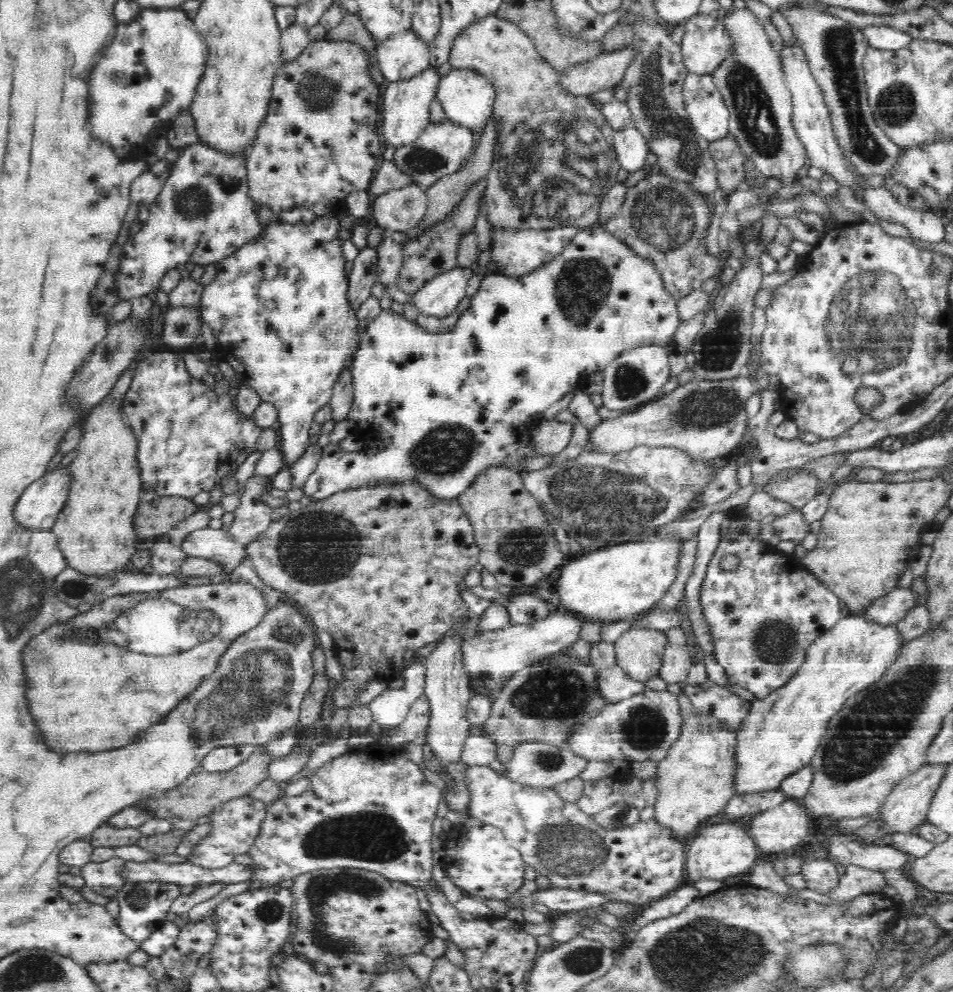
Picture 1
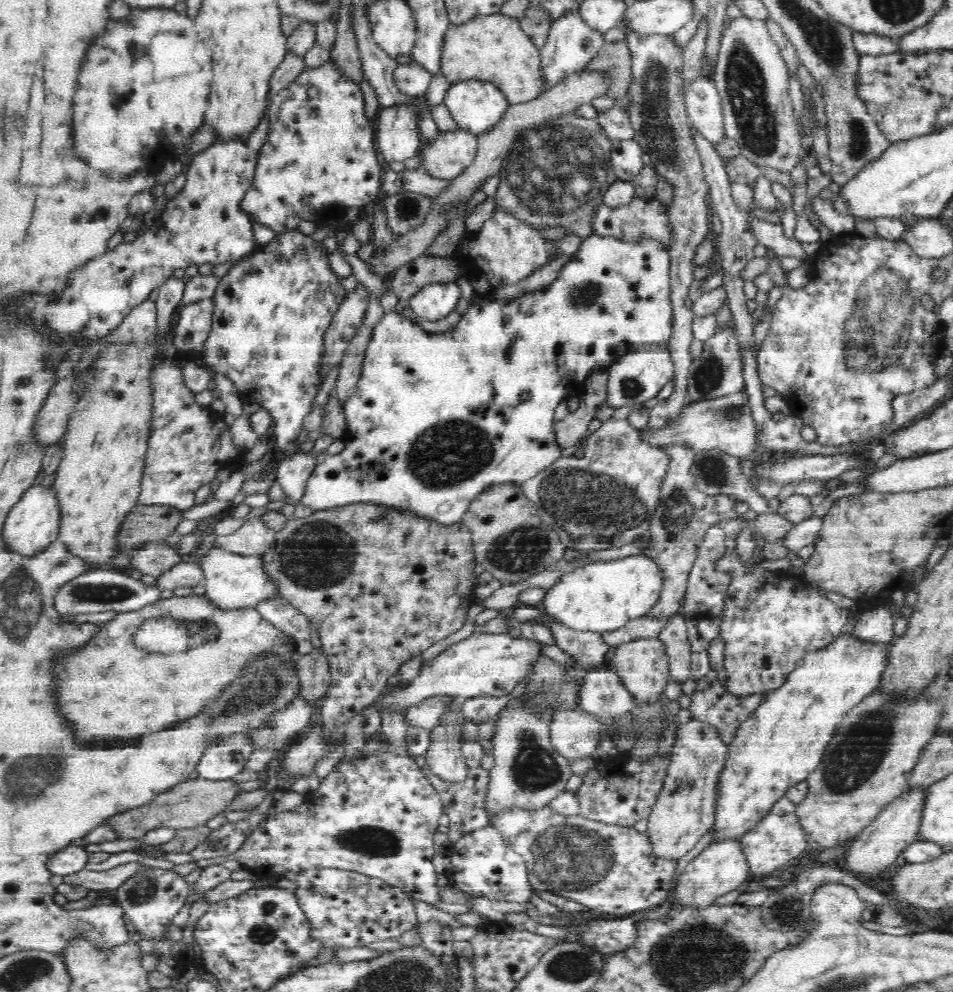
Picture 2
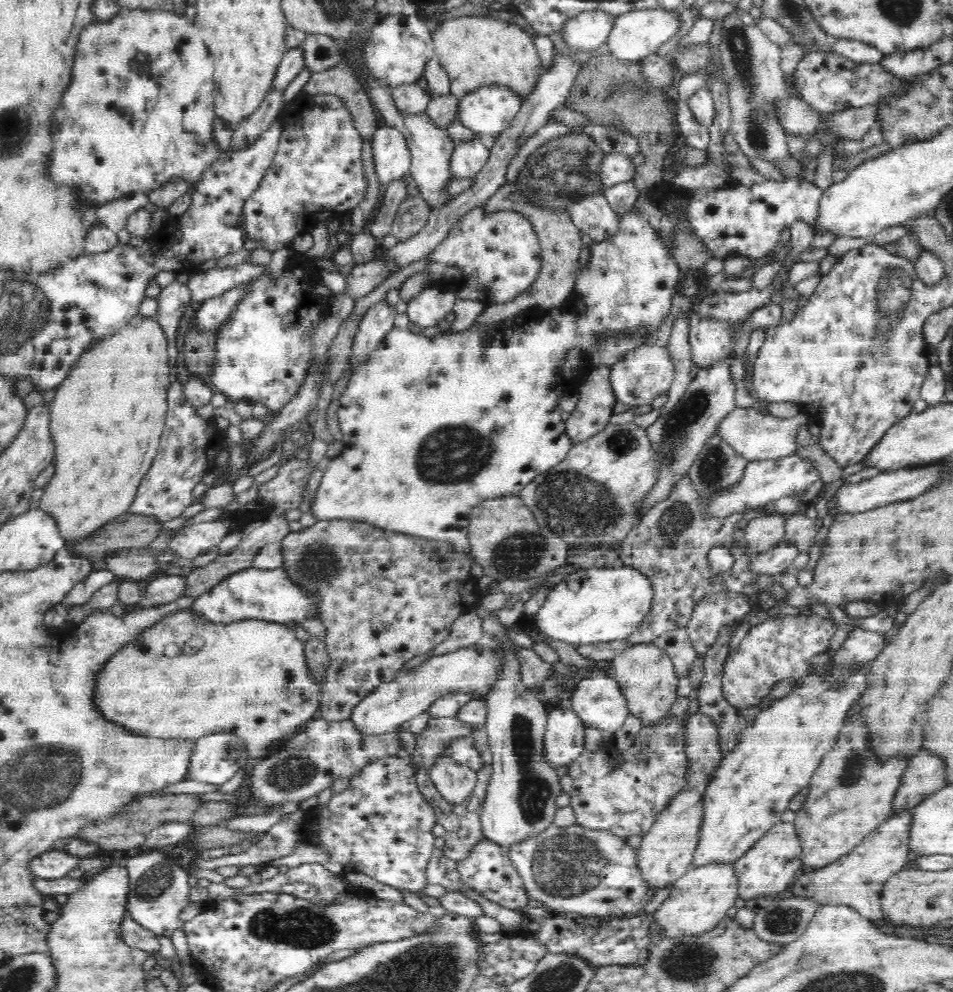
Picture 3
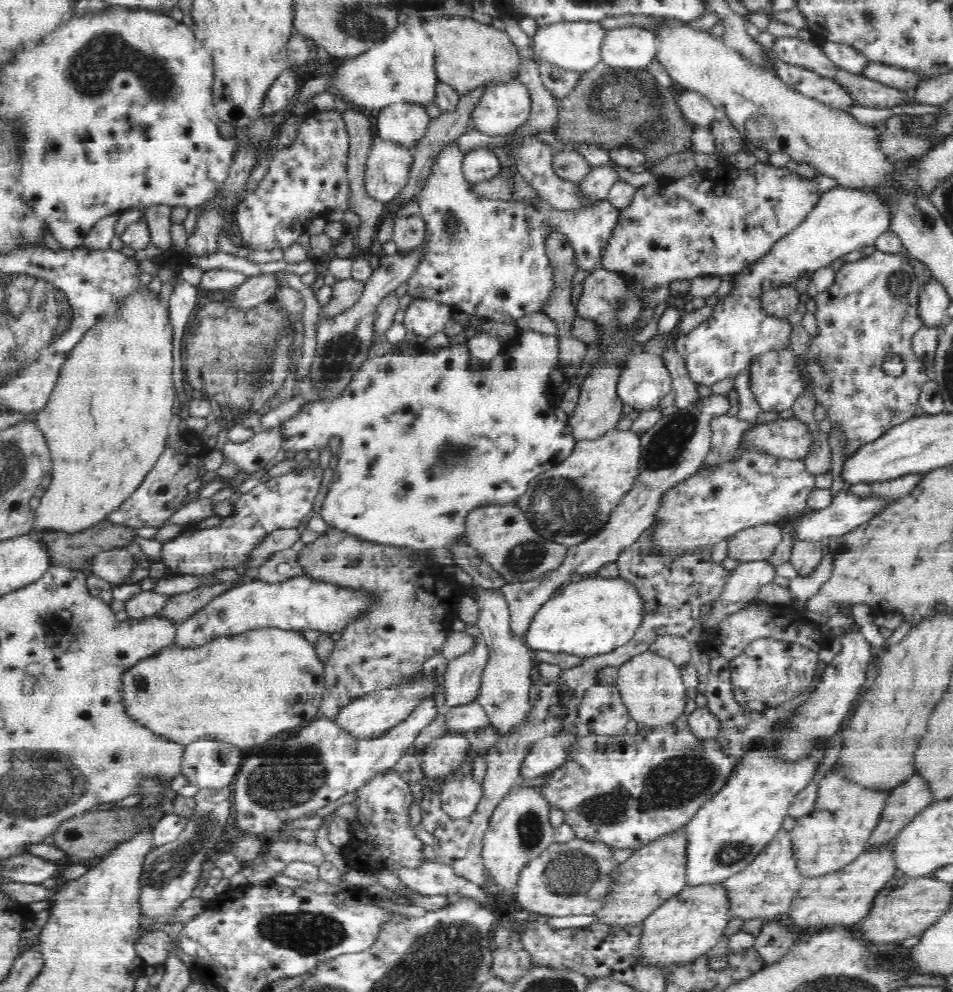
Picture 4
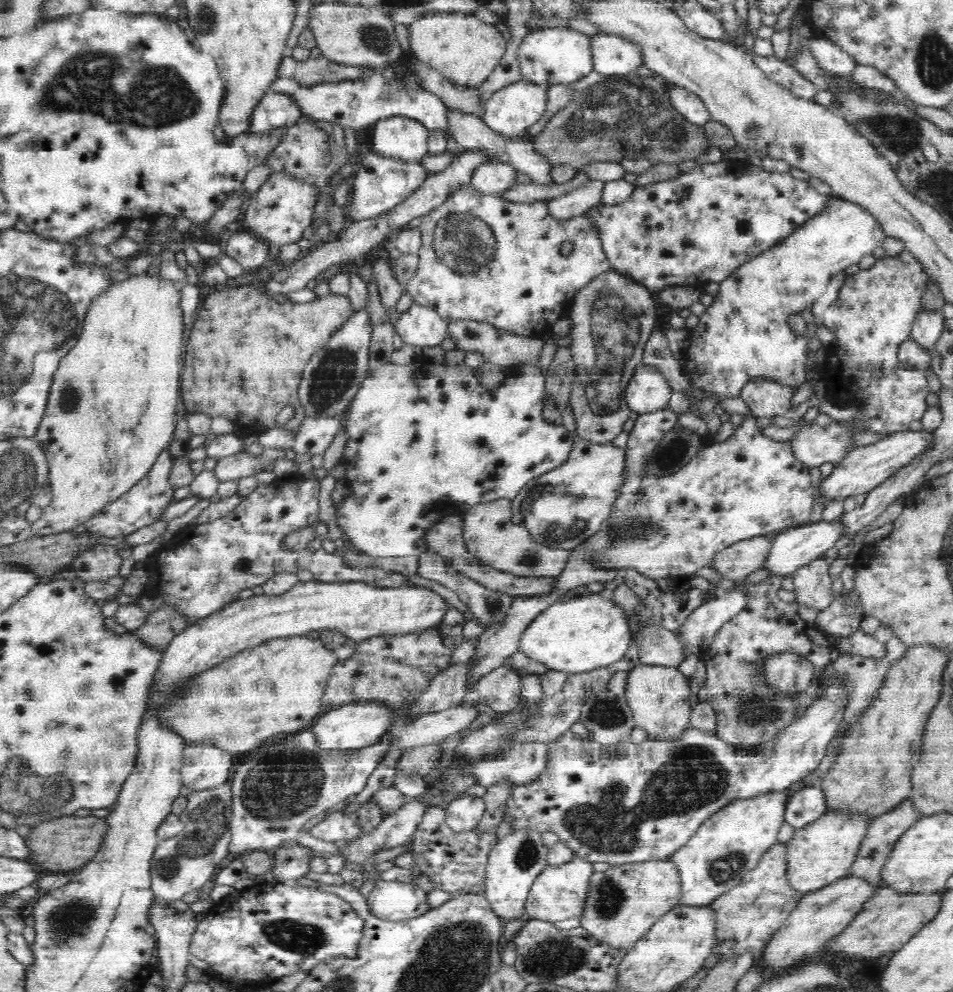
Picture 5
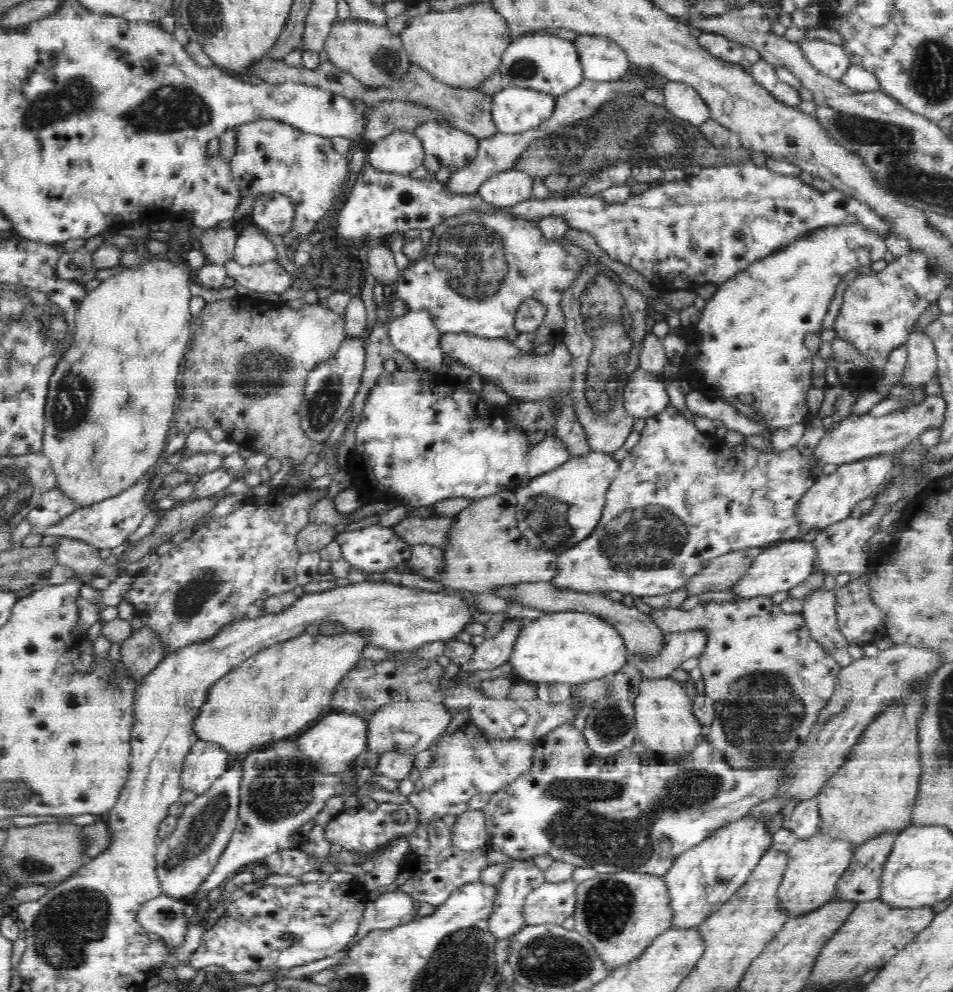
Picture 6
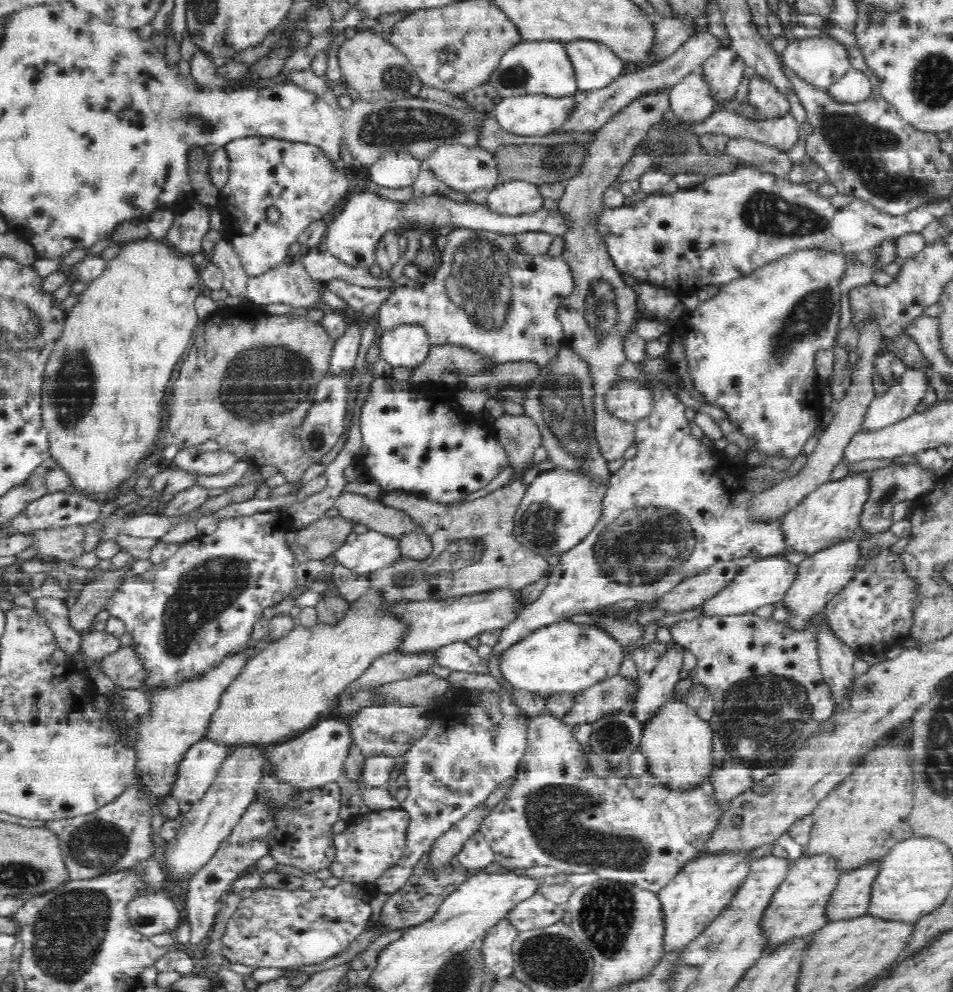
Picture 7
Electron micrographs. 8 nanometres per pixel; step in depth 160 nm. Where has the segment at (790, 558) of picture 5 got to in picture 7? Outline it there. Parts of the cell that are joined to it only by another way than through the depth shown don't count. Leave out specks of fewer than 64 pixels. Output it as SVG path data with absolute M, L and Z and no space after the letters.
M771 557L755 560L743 568L724 588L721 588L712 598L708 598L697 606L700 616L704 619L712 617L738 616L752 613L760 606L776 604L784 598L795 579L796 566L789 563L785 557Z

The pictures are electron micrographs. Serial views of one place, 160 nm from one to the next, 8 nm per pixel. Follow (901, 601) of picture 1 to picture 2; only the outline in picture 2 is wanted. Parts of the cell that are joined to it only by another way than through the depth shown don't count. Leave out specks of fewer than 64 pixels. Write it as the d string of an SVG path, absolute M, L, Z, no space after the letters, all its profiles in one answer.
M876 607L864 612L855 624L852 637L858 643L886 646L894 637L894 623L887 607Z

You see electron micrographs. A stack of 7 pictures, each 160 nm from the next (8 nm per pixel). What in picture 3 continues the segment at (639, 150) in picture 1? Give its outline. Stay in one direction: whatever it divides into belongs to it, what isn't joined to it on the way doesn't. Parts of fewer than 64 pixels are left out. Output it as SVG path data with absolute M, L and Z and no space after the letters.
M620 154L604 155L598 166L598 192L602 193L608 187L632 180L636 168L631 159Z

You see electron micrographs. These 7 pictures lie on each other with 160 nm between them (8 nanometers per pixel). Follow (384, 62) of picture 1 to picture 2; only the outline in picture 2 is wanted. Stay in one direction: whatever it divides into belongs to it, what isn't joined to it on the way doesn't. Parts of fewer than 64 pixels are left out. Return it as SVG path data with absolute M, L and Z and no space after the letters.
M415 62L412 65L399 64L394 75L398 91L410 100L422 100L433 80L433 77Z

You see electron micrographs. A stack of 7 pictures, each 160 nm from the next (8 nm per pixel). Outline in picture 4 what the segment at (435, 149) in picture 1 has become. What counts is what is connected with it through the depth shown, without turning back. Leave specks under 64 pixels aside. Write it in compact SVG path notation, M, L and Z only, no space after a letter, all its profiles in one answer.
M473 150L463 158L463 173L472 185L501 176L502 164L493 150Z

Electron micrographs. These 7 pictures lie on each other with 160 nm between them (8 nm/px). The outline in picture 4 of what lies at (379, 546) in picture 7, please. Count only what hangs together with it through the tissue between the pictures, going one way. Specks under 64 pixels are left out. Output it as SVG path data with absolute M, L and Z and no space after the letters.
M522 331L520 340L516 340L507 350L506 354L495 356L490 361L490 368L484 372L472 372L468 362L470 353L465 346L466 343L458 346L450 345L446 349L440 349L435 353L427 350L418 353L410 350L405 344L399 351L388 353L368 359L362 368L356 373L354 380L348 385L341 398L334 402L311 402L306 403L290 420L282 422L278 426L278 435L282 439L282 451L295 451L299 454L306 454L309 450L320 450L323 445L328 445L332 436L341 438L341 453L337 469L333 473L333 479L329 491L321 506L321 517L329 528L338 529L348 533L356 539L362 539L368 543L376 543L380 546L396 549L413 549L429 552L431 549L448 546L456 536L465 533L465 518L475 508L486 505L504 504L516 502L528 486L532 478L547 471L561 462L574 450L577 440L566 421L558 421L554 408L546 402L546 388L549 389L550 370L557 368L558 344L555 336L545 336L531 331Z

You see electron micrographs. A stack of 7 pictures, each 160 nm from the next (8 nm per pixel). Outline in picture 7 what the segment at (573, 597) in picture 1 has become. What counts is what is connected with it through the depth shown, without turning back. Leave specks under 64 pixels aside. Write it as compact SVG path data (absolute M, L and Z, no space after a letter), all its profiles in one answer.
M571 621L539 628L500 654L499 668L512 688L532 692L548 700L554 695L575 696L619 673L625 657L616 639L598 627Z

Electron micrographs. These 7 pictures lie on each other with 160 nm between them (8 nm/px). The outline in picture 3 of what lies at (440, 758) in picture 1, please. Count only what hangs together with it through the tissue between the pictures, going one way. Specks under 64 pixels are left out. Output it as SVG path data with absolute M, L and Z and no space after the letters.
M451 760L436 761L428 774L439 795L453 808L464 806L478 783L476 771Z

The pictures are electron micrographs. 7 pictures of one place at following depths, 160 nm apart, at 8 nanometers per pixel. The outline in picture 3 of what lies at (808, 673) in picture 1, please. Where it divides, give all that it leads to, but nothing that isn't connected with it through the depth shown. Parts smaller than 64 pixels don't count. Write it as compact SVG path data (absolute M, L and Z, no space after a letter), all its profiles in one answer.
M868 668L856 673L851 676L849 680L849 685L847 687L840 687L839 689L834 689L828 681L826 675L824 677L818 677L812 674L808 674L796 683L796 688L785 697L778 699L773 705L770 705L767 709L758 714L757 719L754 721L752 726L749 726L746 731L742 732L740 744L738 748L734 748L732 754L728 754L726 758L719 763L719 766L714 771L713 779L710 784L707 784L706 791L702 794L702 807L703 816L701 819L702 825L700 826L699 840L696 844L696 850L694 850L693 858L691 860L691 867L694 869L699 869L709 864L722 864L724 866L732 866L737 860L740 860L758 841L762 840L763 836L770 830L770 828L776 826L776 824L781 823L780 814L788 810L790 801L794 798L794 795L802 788L809 787L811 781L815 777L816 770L820 767L822 760L825 758L828 752L833 750L833 746L837 744L837 736L841 731L841 728L846 723L846 713L851 708L851 705L859 701L864 688L866 688L866 680L868 677Z

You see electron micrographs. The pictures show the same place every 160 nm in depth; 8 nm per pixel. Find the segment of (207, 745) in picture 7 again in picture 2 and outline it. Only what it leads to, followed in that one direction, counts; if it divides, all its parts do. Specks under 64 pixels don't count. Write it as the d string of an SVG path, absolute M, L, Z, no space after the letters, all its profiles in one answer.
M246 732L214 736L202 754L194 776L210 782L228 781L243 772L254 752Z

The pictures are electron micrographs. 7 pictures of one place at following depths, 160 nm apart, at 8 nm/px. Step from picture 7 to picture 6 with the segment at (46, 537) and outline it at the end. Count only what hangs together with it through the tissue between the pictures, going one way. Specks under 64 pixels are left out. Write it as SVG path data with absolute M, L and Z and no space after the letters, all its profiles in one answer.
M58 537L50 548L54 552L56 564L68 564L80 580L90 580L92 573L103 564L99 551L82 540Z

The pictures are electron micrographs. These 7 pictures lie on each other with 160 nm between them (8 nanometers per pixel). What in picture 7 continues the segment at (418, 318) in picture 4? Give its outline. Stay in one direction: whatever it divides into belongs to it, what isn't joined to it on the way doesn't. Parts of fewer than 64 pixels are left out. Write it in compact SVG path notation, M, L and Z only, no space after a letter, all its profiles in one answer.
M402 326L380 336L380 359L388 362L391 368L420 365L431 348L426 332L418 326Z

